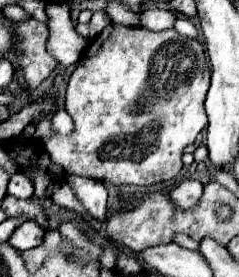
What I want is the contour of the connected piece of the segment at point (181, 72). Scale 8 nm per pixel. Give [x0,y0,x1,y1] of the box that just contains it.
[35,22,209,186]

